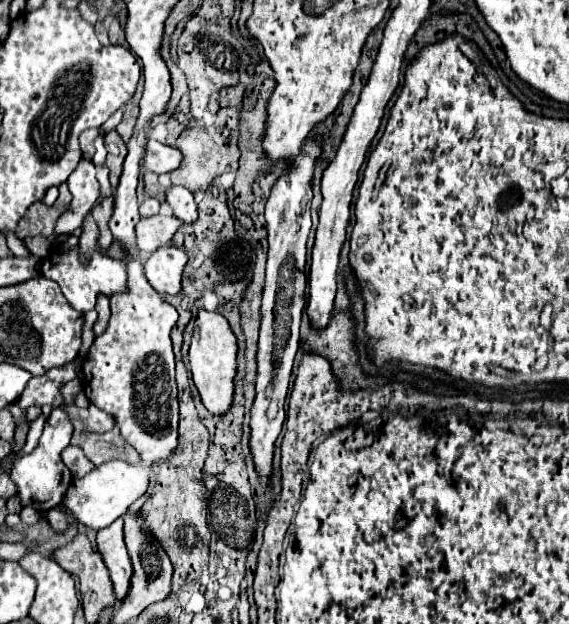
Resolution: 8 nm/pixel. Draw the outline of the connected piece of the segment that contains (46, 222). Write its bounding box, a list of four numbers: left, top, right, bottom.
[16,183,72,243]

